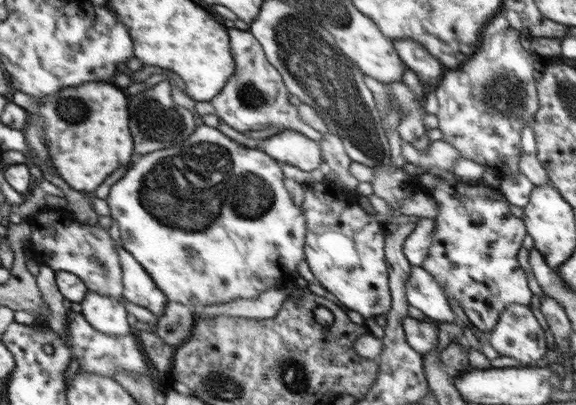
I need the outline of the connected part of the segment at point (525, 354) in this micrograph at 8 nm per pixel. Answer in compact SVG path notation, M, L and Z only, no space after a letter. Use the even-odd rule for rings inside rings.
M508 304L489 333L491 345L499 354L520 360L523 365L539 362L548 351L544 329L530 305Z

